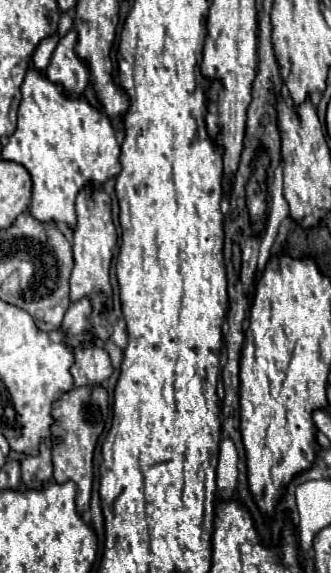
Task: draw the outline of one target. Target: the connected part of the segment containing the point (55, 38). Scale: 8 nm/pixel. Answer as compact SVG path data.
M56 33L54 35L49 35L47 39L43 39L43 43L39 43L39 47L35 49L35 55L31 57L33 59L33 65L35 69L39 71L45 71L49 59L51 59L51 53L55 49L55 45L59 43L59 35Z

